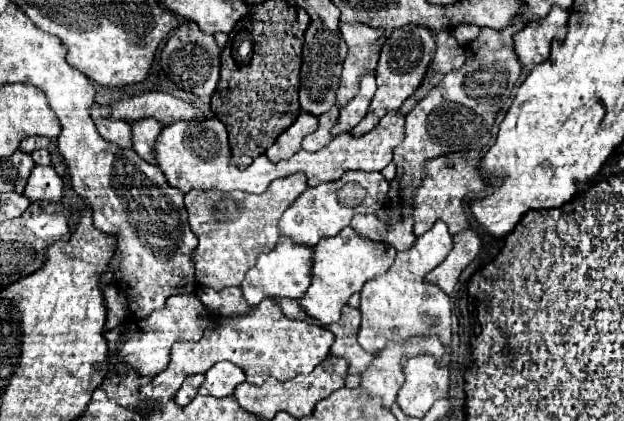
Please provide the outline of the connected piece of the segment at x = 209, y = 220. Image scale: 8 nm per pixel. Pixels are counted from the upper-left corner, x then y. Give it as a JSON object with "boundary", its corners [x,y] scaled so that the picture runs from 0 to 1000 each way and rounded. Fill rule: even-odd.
{"boundary":[[[476,409],[460,423],[444,423],[431,437],[421,461],[396,461],[396,456],[354,456],[354,451],[306,451],[296,461],[296,494],[303,508],[303,532],[309,556],[319,565],[316,589],[306,599],[306,618],[313,627],[313,660],[325,679],[338,679],[341,689],[357,689],[361,679],[383,679],[399,637],[409,632],[412,608],[421,599],[434,599],[447,575],[444,527],[450,508],[479,470],[479,461],[492,447],[489,413]]]}

